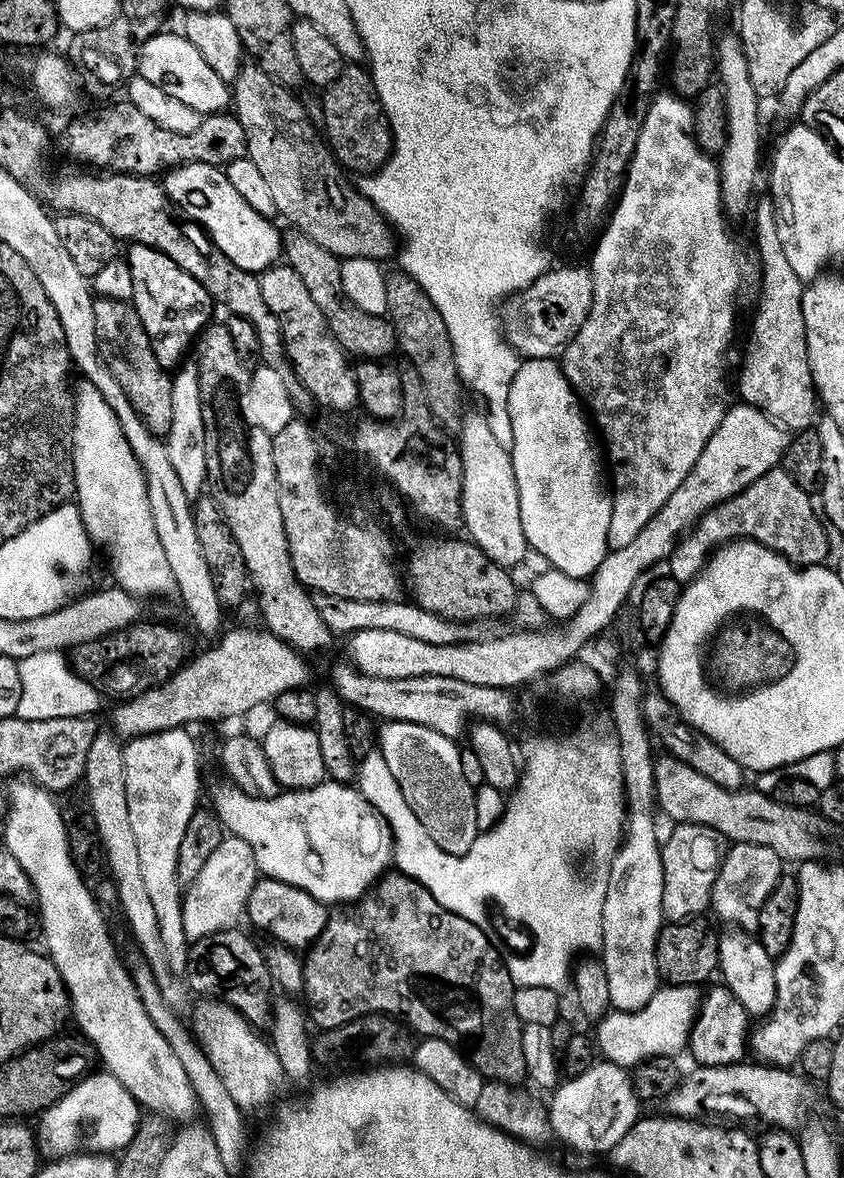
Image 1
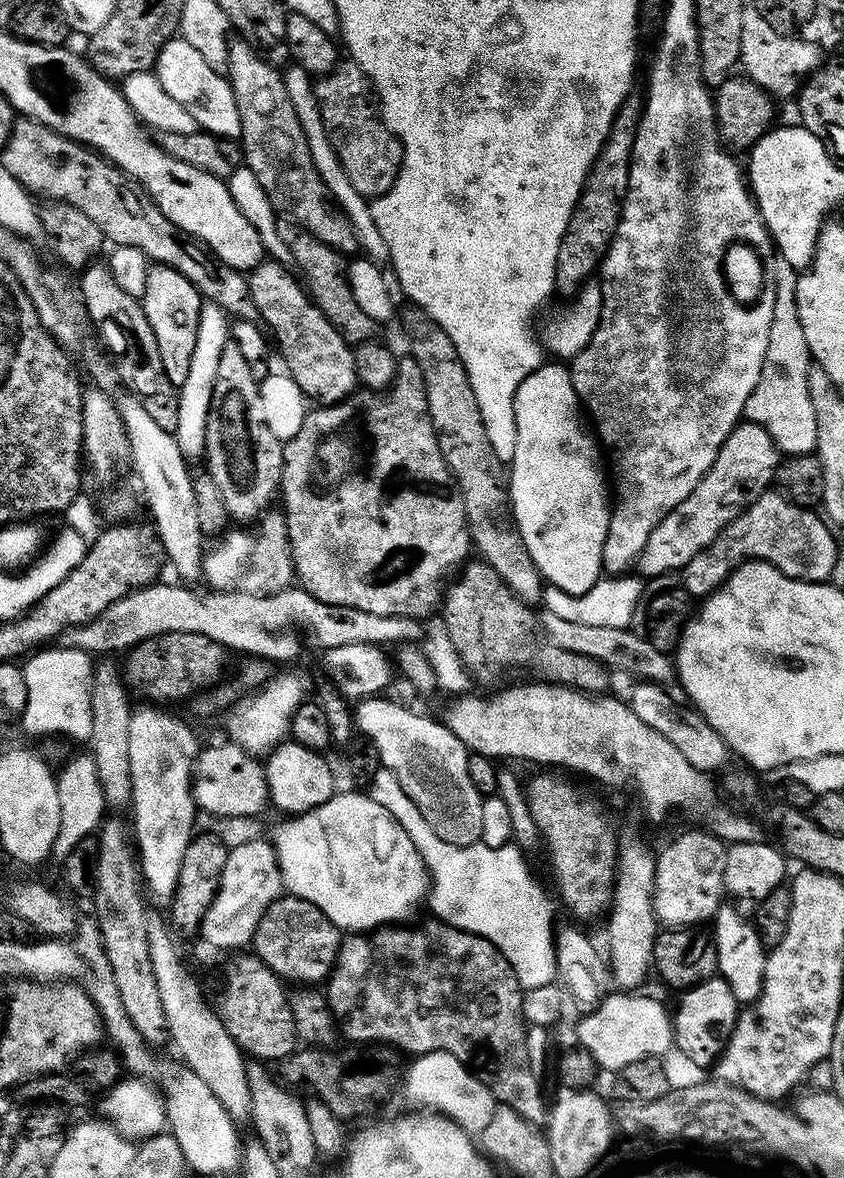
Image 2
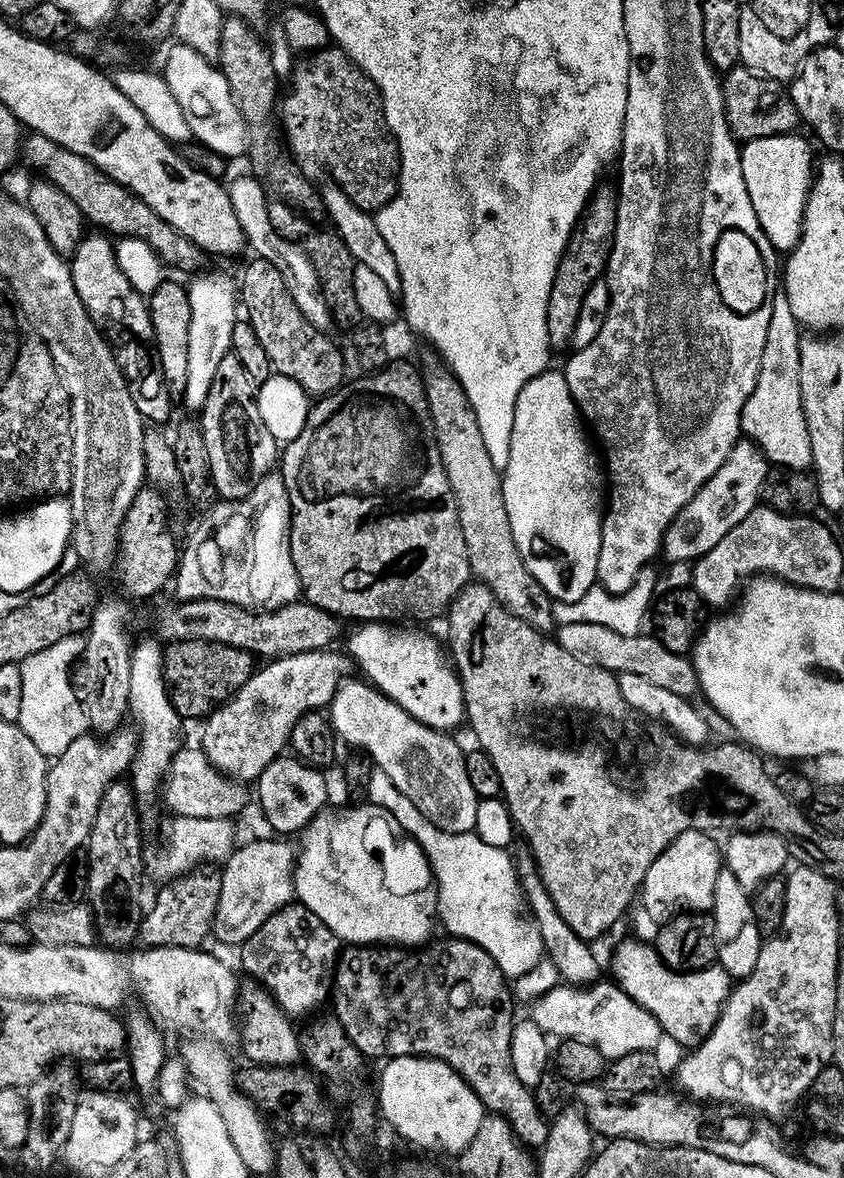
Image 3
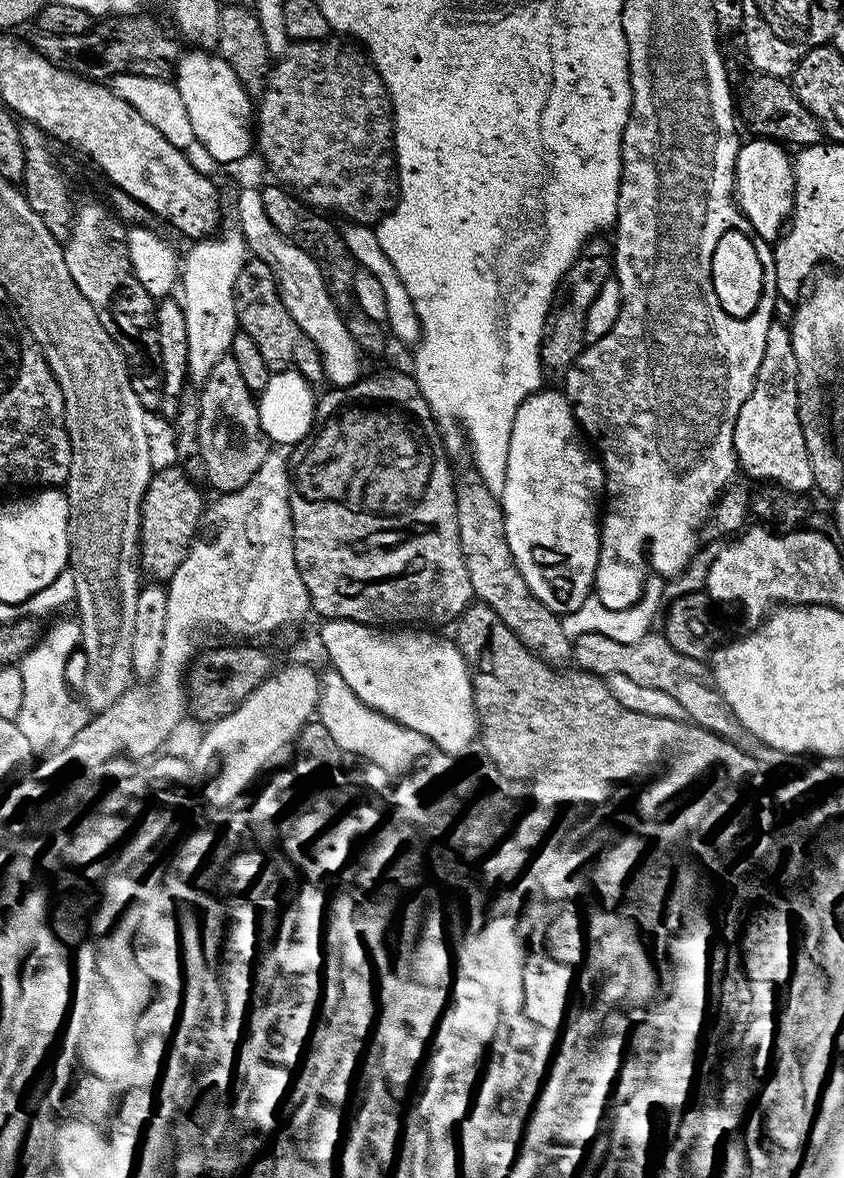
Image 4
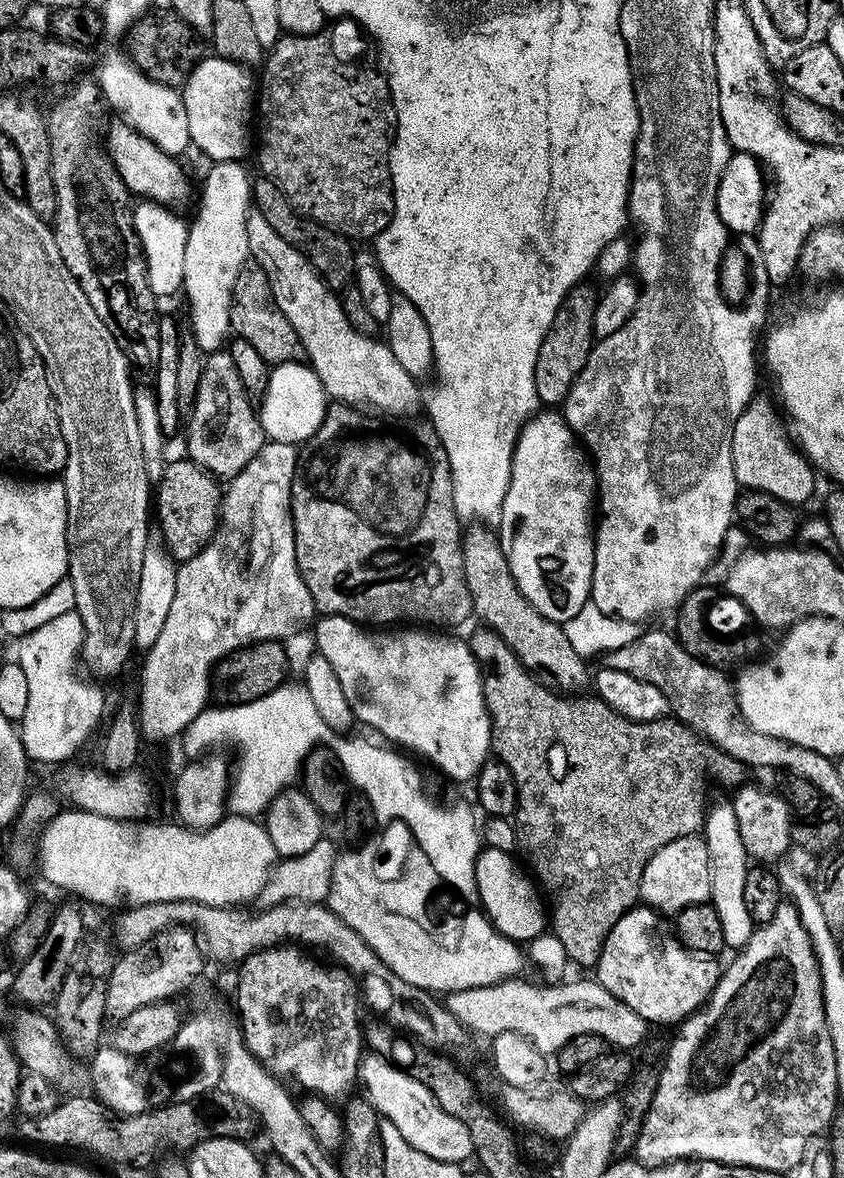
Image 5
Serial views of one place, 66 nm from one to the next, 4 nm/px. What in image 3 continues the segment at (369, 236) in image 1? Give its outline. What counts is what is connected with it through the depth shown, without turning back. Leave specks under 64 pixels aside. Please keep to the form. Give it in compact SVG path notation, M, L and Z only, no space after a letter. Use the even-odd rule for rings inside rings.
M225 15L218 61L220 72L226 78L234 102L242 114L244 124L248 127L246 156L247 159L252 159L250 172L260 181L269 197L281 200L309 218L316 218L316 215L320 216L324 212L321 193L316 184L312 185L296 169L297 161L286 151L278 135L278 128L274 123L274 117L278 112L278 79L272 65L272 53L266 47L265 41L264 44L260 41L260 36L256 32L259 31L242 18Z

